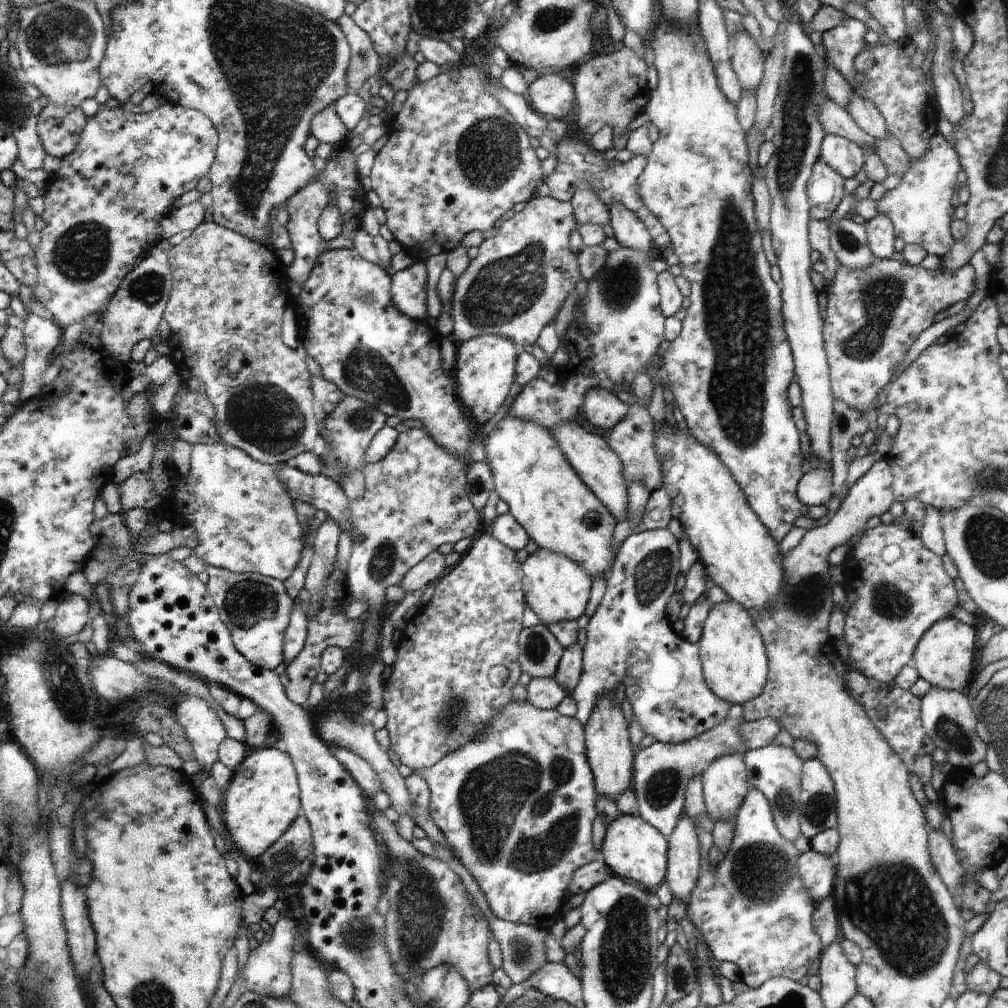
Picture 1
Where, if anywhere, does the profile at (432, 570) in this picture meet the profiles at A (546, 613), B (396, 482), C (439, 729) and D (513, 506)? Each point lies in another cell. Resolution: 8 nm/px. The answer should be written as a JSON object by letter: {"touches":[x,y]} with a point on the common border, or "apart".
{"A":"apart","B":{"touches":[415,565]},"C":{"touches":[441,576]},"D":"apart"}

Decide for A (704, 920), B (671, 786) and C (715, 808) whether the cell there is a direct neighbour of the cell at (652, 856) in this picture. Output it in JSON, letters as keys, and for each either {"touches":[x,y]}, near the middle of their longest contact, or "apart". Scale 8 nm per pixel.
{"A":"apart","B":{"touches":[653,826]},"C":"apart"}

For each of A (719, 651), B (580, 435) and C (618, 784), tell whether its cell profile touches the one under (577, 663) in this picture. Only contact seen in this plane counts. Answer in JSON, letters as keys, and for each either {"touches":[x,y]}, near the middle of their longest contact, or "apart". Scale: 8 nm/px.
{"A":"apart","B":"apart","C":"apart"}

